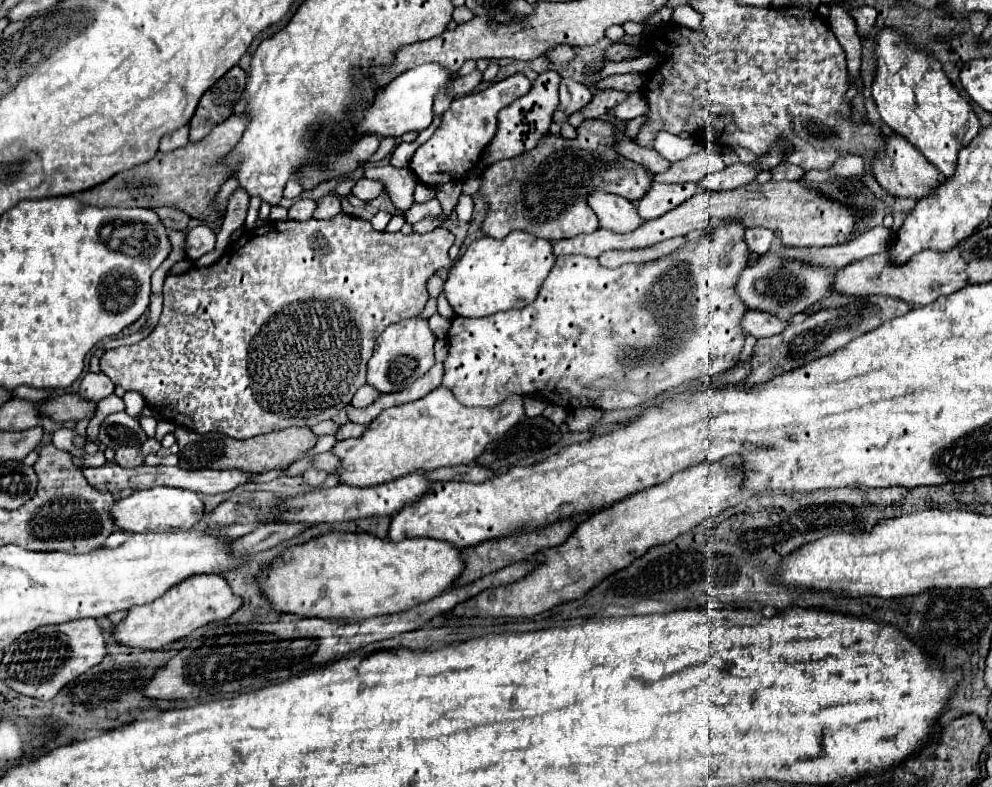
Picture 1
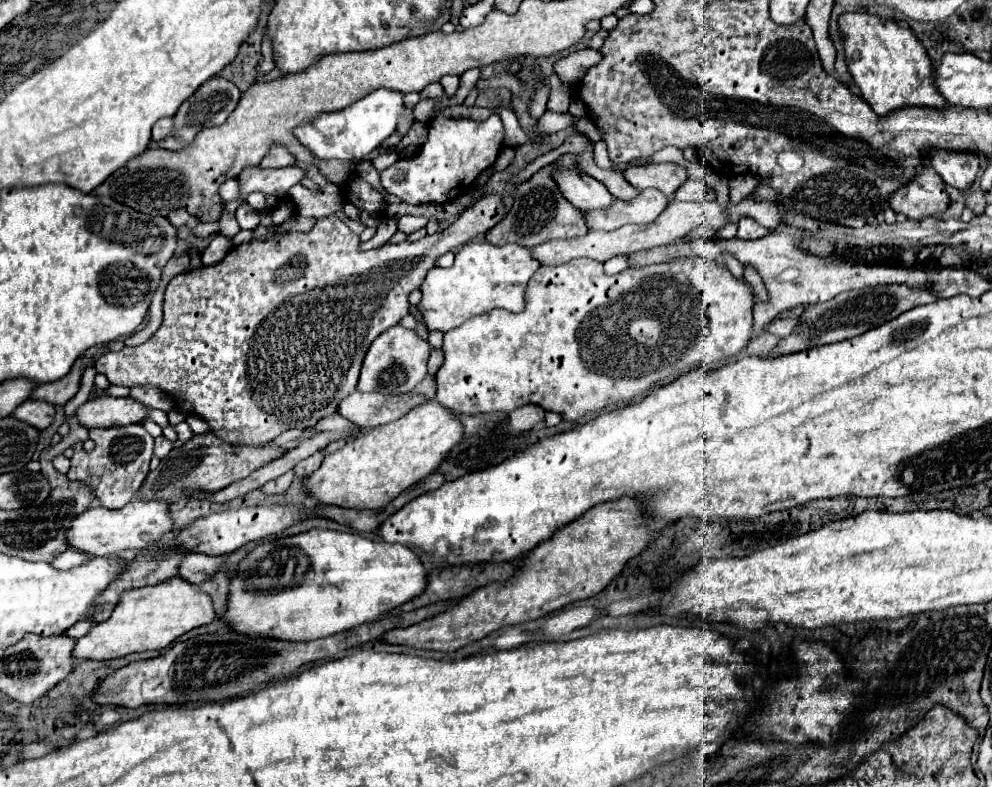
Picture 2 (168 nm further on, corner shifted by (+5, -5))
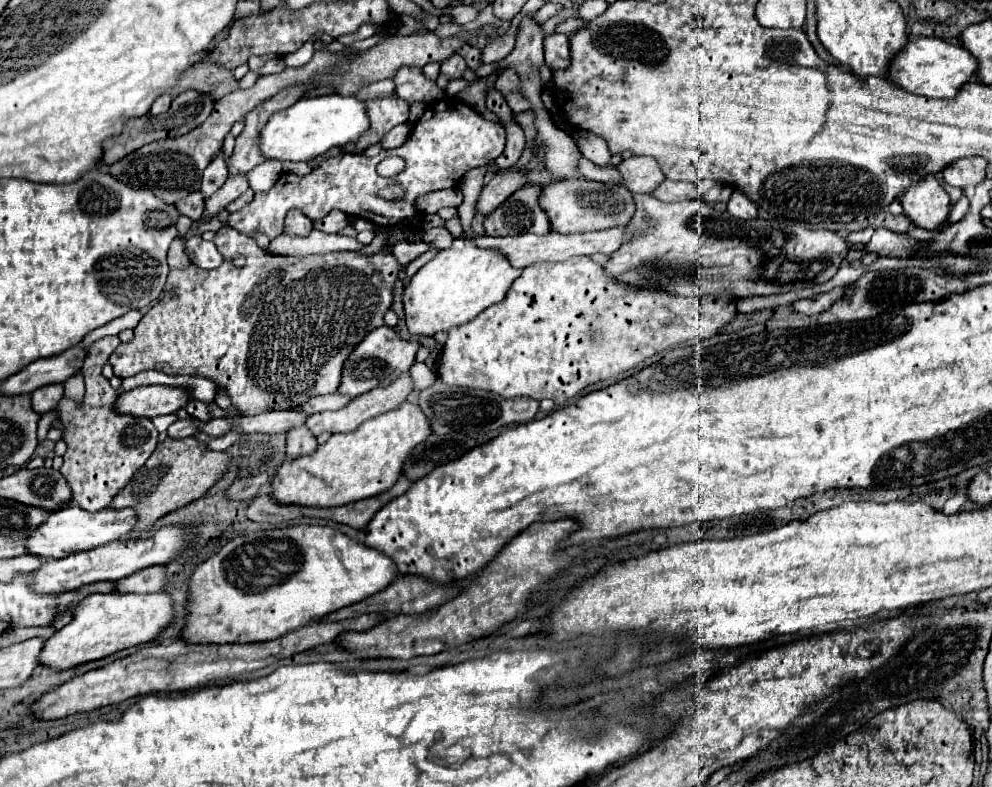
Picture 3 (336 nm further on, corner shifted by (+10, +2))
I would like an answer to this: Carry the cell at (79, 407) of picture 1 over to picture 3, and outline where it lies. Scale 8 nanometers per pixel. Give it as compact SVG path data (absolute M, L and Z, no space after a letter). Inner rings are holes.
M141 386L129 392L121 392L115 404L117 412L127 412L131 416L155 418L161 414L175 414L185 408L193 396L187 390L173 386Z

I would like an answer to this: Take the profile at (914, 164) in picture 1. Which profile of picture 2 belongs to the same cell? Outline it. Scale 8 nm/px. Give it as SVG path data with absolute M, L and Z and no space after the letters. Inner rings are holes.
M920 165L920 171L898 191L888 197L888 205L910 219L924 219L946 211L950 199L946 195L944 181L940 175L928 167Z

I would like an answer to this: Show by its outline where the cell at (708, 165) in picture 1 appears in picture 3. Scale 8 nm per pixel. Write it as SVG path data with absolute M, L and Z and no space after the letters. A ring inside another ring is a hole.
M647 156L627 158L617 166L617 170L621 174L621 182L633 194L643 194L643 192L649 194L665 180L663 172L659 170L659 164Z

